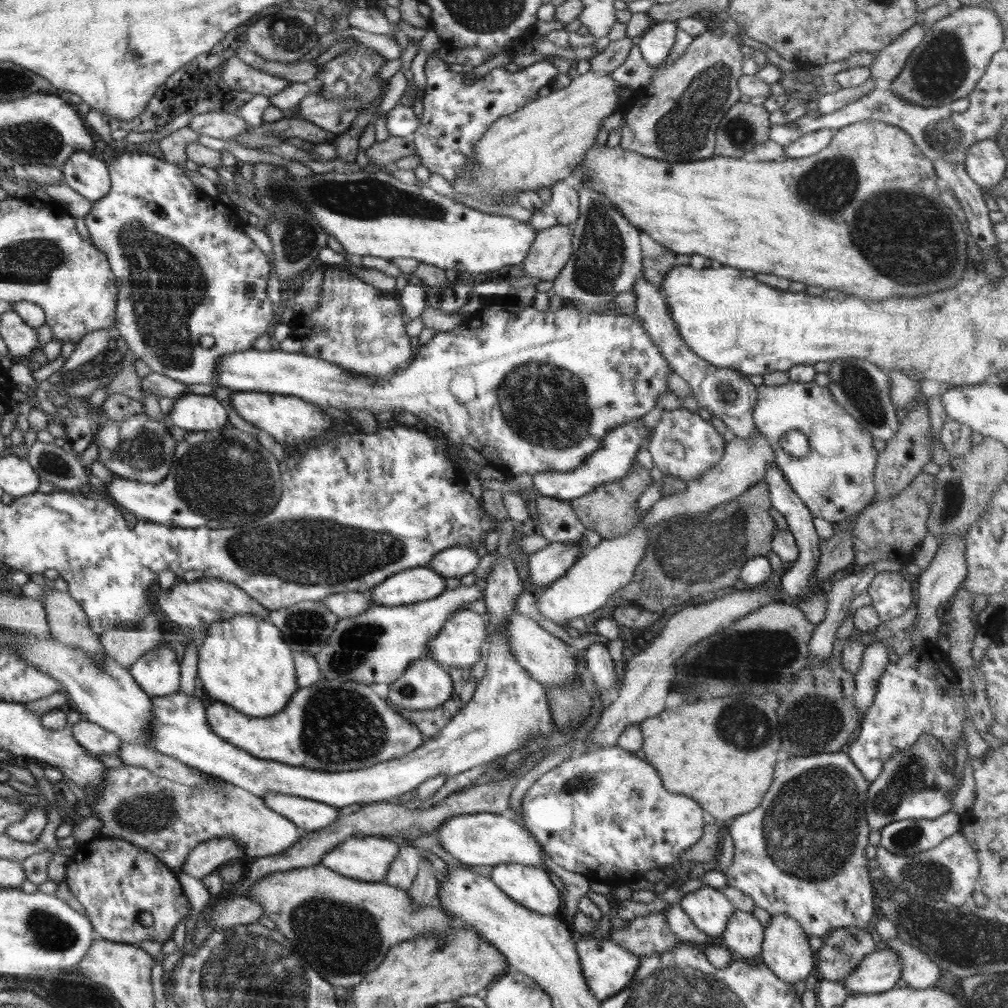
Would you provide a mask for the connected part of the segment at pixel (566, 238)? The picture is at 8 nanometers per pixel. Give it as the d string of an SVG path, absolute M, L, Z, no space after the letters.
M568 225L537 232L534 243L522 262L526 275L540 280L554 280L558 277L572 257L573 236L574 227Z

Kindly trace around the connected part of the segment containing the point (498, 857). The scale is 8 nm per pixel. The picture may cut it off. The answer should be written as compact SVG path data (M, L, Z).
M480 812L452 816L435 832L438 832L440 846L448 854L470 866L493 867L497 864L520 863L541 868L544 865L543 846L524 825L504 818L500 813Z

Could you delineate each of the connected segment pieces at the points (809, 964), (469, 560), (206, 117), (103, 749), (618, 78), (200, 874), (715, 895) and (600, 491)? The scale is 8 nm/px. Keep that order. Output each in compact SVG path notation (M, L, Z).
M772 914L764 929L760 961L764 962L779 979L794 985L807 979L816 964L815 953L810 949L808 939L809 935L791 916Z
M452 546L434 555L426 566L447 579L470 574L477 568L480 560L476 550L463 546Z
M224 111L194 115L187 126L198 134L221 139L233 138L234 135L245 133L245 130L250 127L243 118L239 117L238 113Z
M82 719L78 723L70 726L72 736L86 751L98 754L118 754L122 743L114 732L104 730L99 724Z
M634 43L623 64L610 73L610 76L611 79L614 79L618 84L622 84L624 87L629 86L632 89L642 89L649 85L657 68L659 68L659 65L649 65L643 59L639 46Z
M214 838L197 844L186 857L181 872L203 879L230 861L248 859L233 838Z
M709 886L686 893L679 903L694 926L705 932L710 939L725 931L736 909L721 890Z
M637 460L632 463L632 466L632 470L624 479L603 484L587 495L569 501L578 520L581 520L587 529L598 532L601 535L600 538L624 536L635 527L635 524L639 524L643 520L643 515L646 512L637 511L636 503L650 486L651 476Z

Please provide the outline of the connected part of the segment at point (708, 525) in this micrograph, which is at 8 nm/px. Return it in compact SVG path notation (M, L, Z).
M760 481L735 499L709 511L685 517L677 516L655 524L649 528L644 556L640 559L630 582L619 590L618 595L626 602L637 604L650 612L663 612L669 606L685 604L690 600L707 603L722 597L730 589L750 591L752 587L739 580L739 572L747 560L752 560L756 556L766 556L772 551L771 542L777 527L768 513L770 508L772 503L769 499L768 483Z

